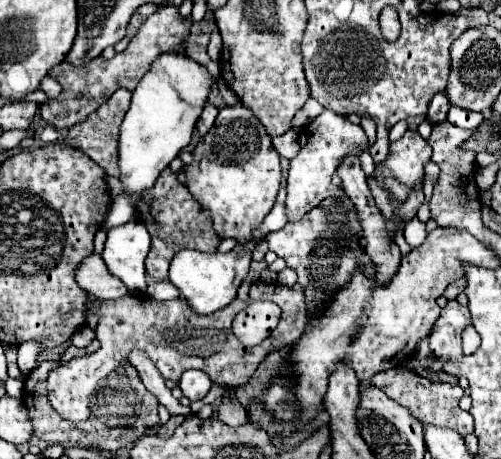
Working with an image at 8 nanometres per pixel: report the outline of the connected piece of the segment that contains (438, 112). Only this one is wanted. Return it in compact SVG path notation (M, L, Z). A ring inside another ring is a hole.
M438 92L432 102L430 102L430 108L428 108L428 122L444 122L446 116L448 116L448 110L450 110L450 100L446 98L444 92Z

